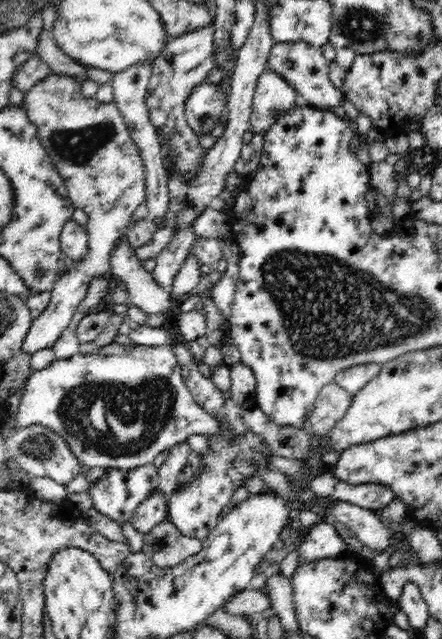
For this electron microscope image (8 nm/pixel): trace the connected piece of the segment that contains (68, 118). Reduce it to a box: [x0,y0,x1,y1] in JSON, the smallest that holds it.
[22,72,145,354]

